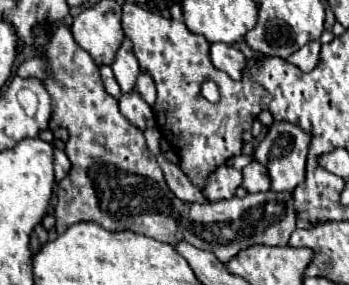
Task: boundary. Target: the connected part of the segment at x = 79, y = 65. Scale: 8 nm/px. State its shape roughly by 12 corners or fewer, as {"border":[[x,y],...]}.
{"border":[[58,27],[18,75],[70,133],[58,233],[80,221],[228,263],[288,245],[290,191],[168,189],[98,65]]}

